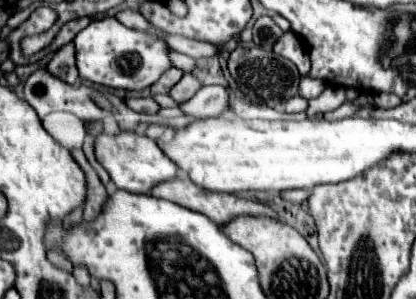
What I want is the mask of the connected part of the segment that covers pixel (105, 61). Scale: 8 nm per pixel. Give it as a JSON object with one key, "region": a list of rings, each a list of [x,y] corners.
{"region":[[[110,16],[94,20],[84,30],[80,30],[74,38],[74,46],[80,78],[108,88],[144,90],[170,68],[168,48],[164,42],[160,42],[156,36],[130,30]]]}

